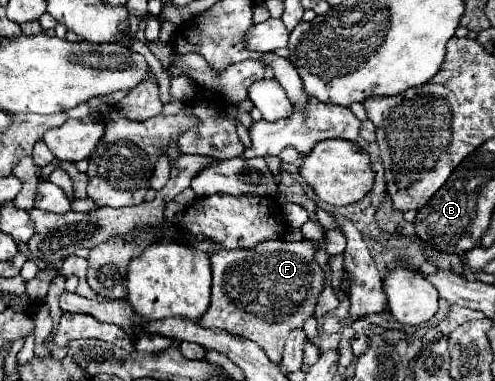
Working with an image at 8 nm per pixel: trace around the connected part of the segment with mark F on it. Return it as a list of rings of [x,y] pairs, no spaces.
[[[263,240],[253,248],[213,252],[211,306],[199,320],[199,326],[221,328],[253,340],[277,364],[289,332],[303,328],[305,320],[315,314],[319,294],[325,288],[325,272],[315,262],[317,250],[313,240]]]

